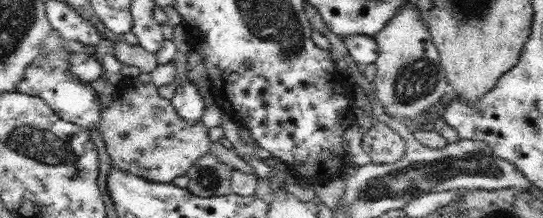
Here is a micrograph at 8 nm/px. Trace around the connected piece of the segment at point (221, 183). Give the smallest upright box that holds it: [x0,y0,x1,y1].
[186,151,233,197]

